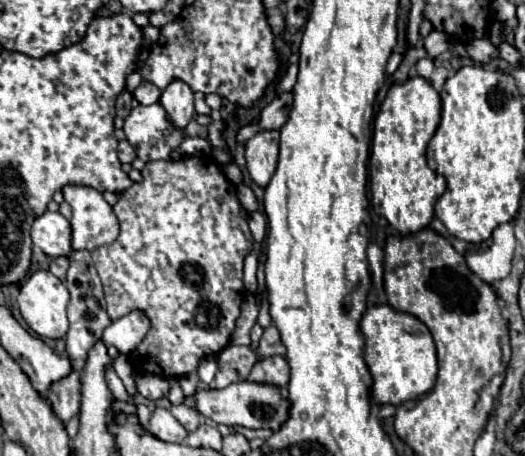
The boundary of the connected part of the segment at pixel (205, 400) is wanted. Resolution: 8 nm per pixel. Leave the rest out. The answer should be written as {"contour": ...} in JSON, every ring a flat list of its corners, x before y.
{"contour":[[241,381,241,383,231,383,225,389,199,389,191,397,193,407,213,419,215,423,225,423,229,427,243,425,251,429,261,429,267,427,271,431,277,431,283,423,285,417,289,415,289,401,281,395,281,391,273,385,261,385,261,383,251,383,251,381]]}

